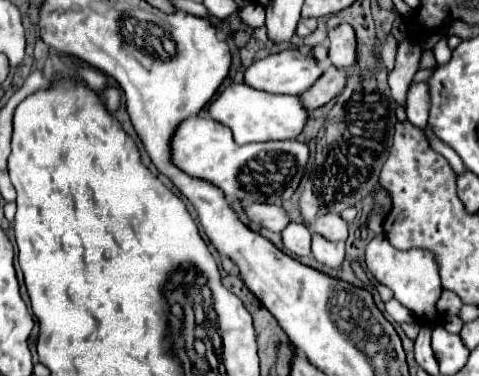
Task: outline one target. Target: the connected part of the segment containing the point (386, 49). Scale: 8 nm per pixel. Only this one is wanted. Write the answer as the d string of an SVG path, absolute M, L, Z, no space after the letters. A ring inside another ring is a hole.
M388 35L386 41L382 43L380 51L382 51L382 61L388 69L388 73L394 69L394 61L396 61L396 49L398 49L398 41L394 39L394 35Z

